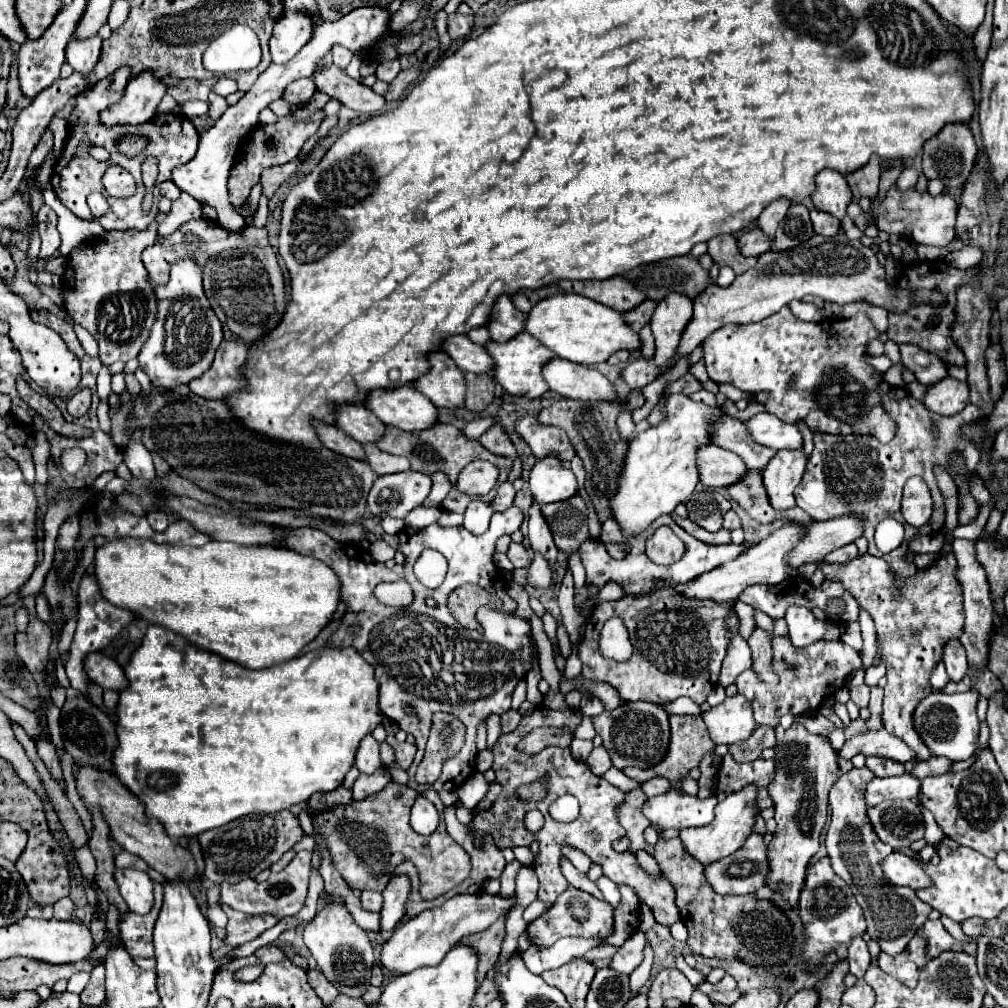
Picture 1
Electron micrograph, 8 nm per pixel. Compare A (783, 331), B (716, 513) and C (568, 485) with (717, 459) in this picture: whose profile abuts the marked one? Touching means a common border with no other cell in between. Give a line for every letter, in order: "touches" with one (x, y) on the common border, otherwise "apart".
A: apart
B: touches (711, 487)
C: apart

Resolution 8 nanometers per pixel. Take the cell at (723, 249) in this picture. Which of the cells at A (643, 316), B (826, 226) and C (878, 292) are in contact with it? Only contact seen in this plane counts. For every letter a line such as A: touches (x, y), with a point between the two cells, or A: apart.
A: apart
B: apart
C: touches (749, 268)

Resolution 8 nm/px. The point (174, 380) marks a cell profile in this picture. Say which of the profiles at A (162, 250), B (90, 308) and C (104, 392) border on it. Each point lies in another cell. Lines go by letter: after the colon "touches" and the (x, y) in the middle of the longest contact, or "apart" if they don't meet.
A: touches (170, 274)
B: touches (154, 319)
C: apart

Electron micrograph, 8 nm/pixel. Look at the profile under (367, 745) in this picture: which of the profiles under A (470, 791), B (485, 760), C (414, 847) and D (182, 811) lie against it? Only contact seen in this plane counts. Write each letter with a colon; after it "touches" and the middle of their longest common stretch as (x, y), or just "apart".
A: apart
B: apart
C: apart
D: touches (358, 745)

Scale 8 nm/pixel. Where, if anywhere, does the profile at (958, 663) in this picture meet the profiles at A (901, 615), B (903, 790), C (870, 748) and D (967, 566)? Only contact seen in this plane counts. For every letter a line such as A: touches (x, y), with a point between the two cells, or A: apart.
A: touches (944, 643)
B: apart
C: apart
D: touches (965, 652)

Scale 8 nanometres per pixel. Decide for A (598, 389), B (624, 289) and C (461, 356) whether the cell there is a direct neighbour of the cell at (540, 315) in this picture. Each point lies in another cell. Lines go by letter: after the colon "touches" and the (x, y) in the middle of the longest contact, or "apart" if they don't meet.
A: touches (574, 361)
B: touches (593, 300)
C: apart

